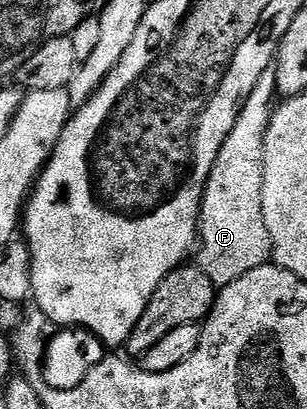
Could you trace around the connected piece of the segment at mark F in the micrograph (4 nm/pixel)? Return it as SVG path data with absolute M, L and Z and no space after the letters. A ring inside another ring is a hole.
M266 69L243 102L239 118L220 147L203 186L197 222L197 265L217 287L233 283L241 275L268 264L271 257L271 240L261 211L261 191L263 135L273 112L271 100L276 97L275 70Z

